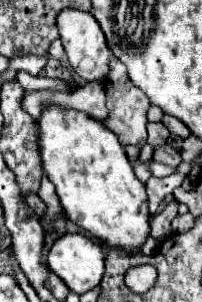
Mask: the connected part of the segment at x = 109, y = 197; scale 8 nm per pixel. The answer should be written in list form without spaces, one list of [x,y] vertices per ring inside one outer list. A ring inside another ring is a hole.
[[[48,108],[44,110],[40,118],[40,154],[42,154],[42,166],[48,174],[50,182],[56,186],[56,194],[60,198],[60,204],[76,226],[90,232],[94,238],[102,240],[110,248],[124,250],[126,254],[136,254],[144,246],[146,238],[150,236],[150,214],[148,214],[148,196],[146,186],[134,176],[132,164],[126,158],[124,148],[108,132],[102,128],[102,124],[88,114],[72,112],[66,108]]]

